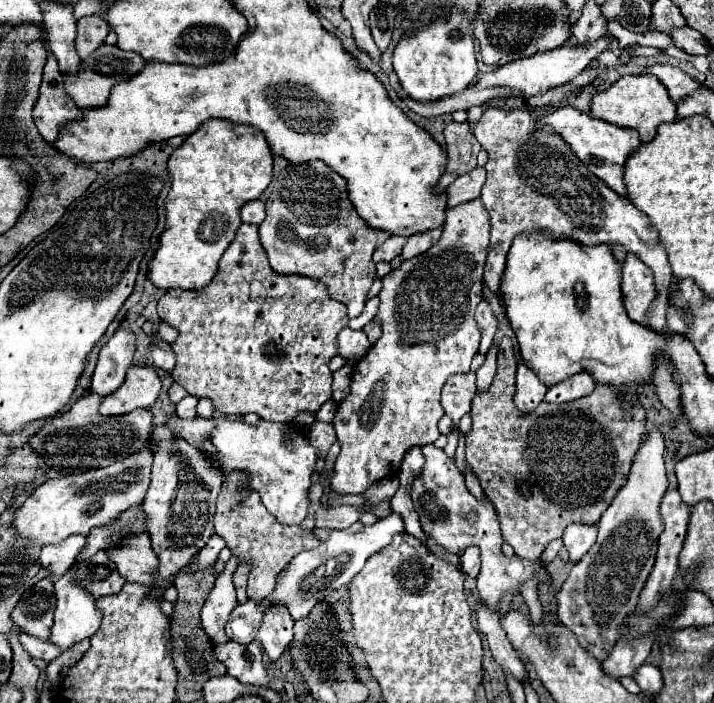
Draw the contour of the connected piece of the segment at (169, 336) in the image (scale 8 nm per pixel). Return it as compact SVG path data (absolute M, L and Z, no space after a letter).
M160 323L158 327L158 335L152 337L152 343L158 343L158 341L166 341L166 343L172 343L174 339L178 337L178 331L166 323Z

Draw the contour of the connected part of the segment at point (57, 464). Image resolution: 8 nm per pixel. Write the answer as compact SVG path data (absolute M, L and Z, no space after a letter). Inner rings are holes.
M86 393L66 413L60 413L54 419L46 419L40 431L28 439L32 451L36 451L50 469L60 471L62 475L76 475L106 467L130 453L140 451L146 445L146 439L150 439L152 433L152 413L148 409L136 409L126 415L104 417L98 413L100 399L102 397L96 393ZM70 429L74 429L74 433L70 433Z

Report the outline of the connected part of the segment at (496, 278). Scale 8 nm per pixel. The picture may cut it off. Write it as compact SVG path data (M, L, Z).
M490 107L474 125L474 135L488 153L488 179L482 187L482 203L492 221L490 253L484 271L486 285L498 295L506 253L518 233L550 231L556 239L574 239L582 245L622 245L626 251L644 261L656 279L656 303L652 303L652 311L648 311L646 327L656 333L670 335L672 331L666 323L666 305L672 269L668 267L668 255L660 247L656 229L648 223L648 215L616 195L604 181L596 179L596 175L592 175L588 167L572 155L572 149L564 145L564 139L560 139L560 135L556 135L550 127L536 127L536 119L538 117L526 109L504 111Z

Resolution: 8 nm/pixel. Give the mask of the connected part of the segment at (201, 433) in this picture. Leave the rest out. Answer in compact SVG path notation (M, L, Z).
M172 415L166 421L166 427L170 427L172 431L176 431L176 435L180 435L190 445L194 445L198 449L202 445L202 449L204 449L204 445L208 445L206 443L206 435L212 431L214 421L212 419L202 419L202 417L196 417L196 419L180 419L178 415Z

